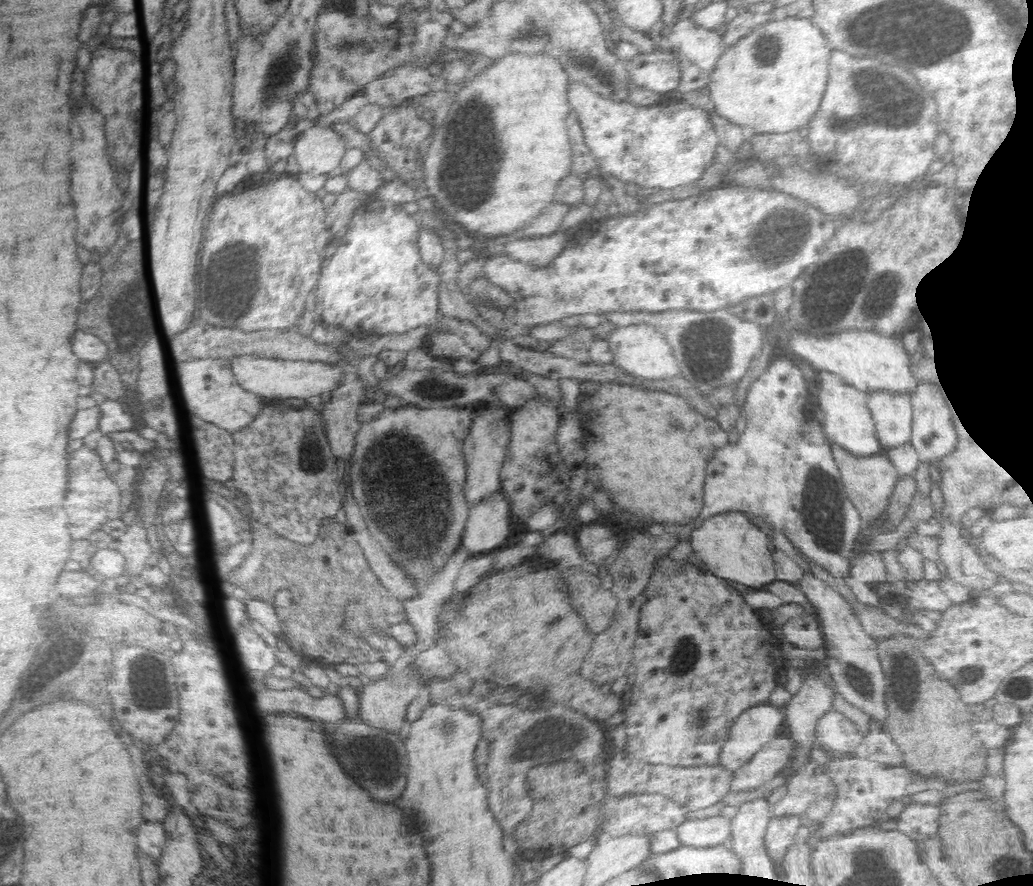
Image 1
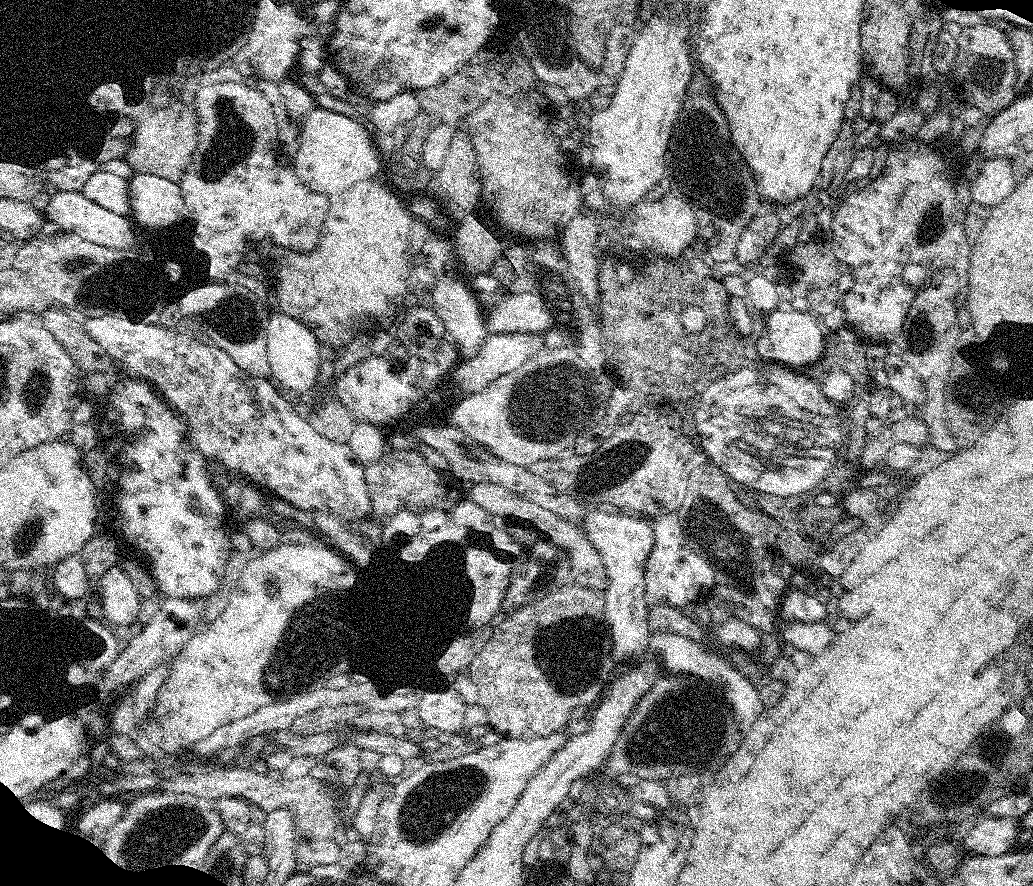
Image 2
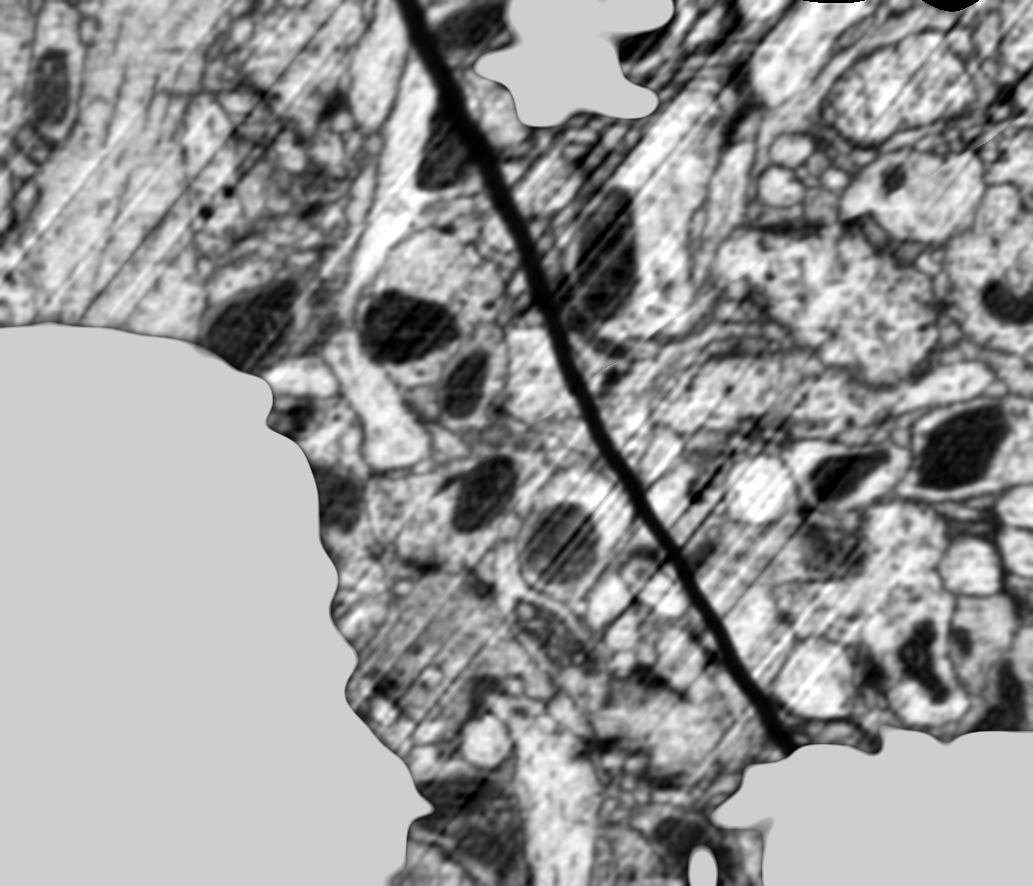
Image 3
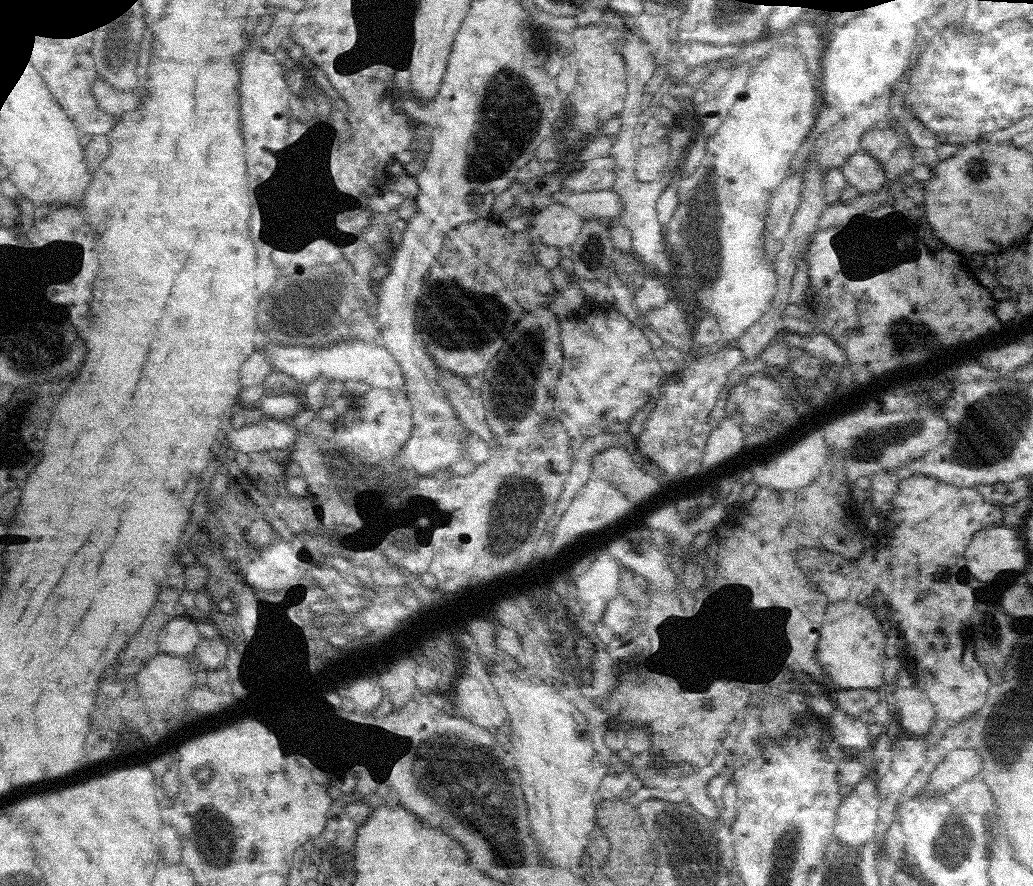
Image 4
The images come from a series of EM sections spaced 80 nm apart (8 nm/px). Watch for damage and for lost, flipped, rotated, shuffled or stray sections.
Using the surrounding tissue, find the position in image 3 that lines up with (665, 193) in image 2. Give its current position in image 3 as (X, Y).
(504, 773)

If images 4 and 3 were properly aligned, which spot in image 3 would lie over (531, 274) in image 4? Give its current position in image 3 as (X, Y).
(482, 280)

